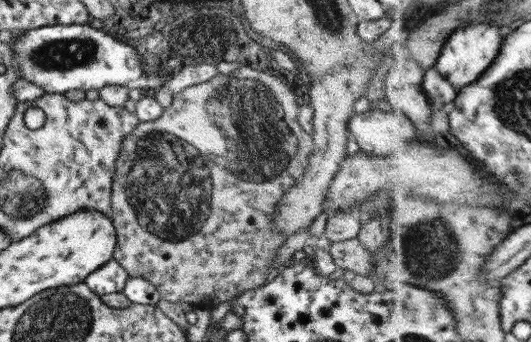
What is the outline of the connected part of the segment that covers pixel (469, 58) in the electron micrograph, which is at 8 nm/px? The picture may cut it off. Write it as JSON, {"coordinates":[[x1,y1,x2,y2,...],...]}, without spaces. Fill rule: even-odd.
{"coordinates":[[487,21,484,23,471,23,466,27,458,28,450,36,443,49,438,66,435,66,435,68,439,69,459,92,462,92,462,88,476,83,494,66,494,62,502,54,504,42,506,42,506,37,501,34,500,26]]}

